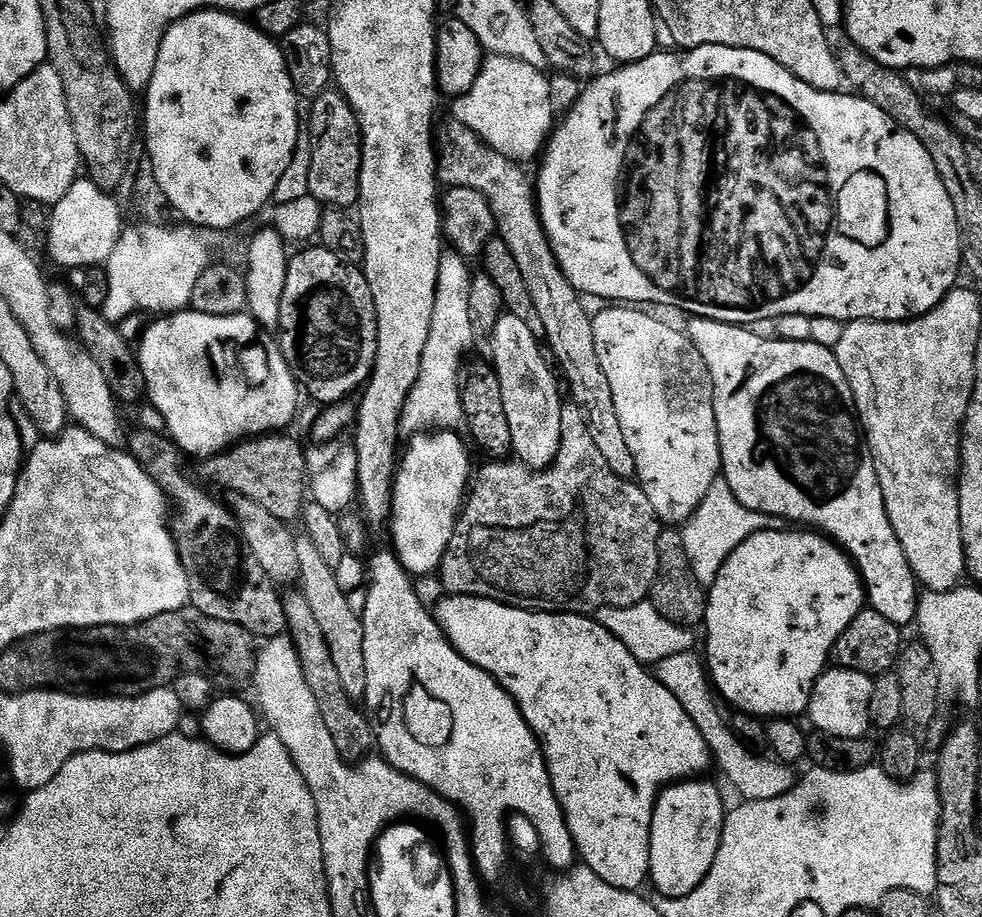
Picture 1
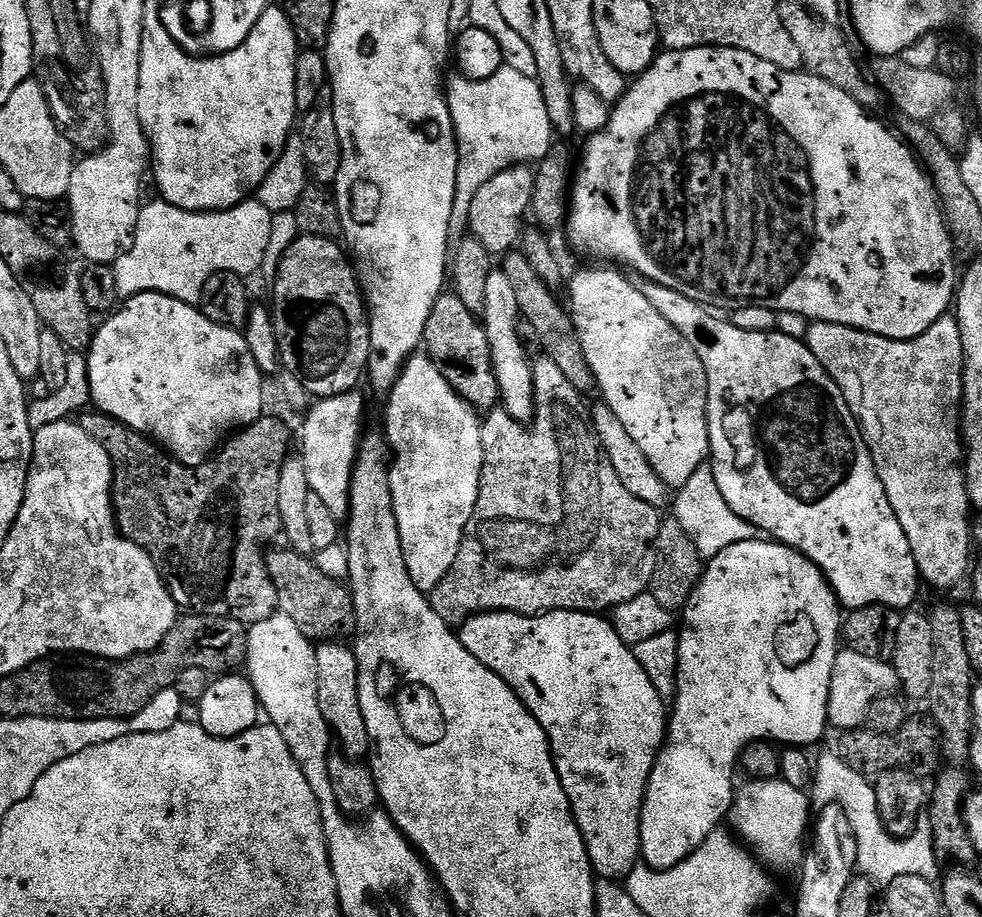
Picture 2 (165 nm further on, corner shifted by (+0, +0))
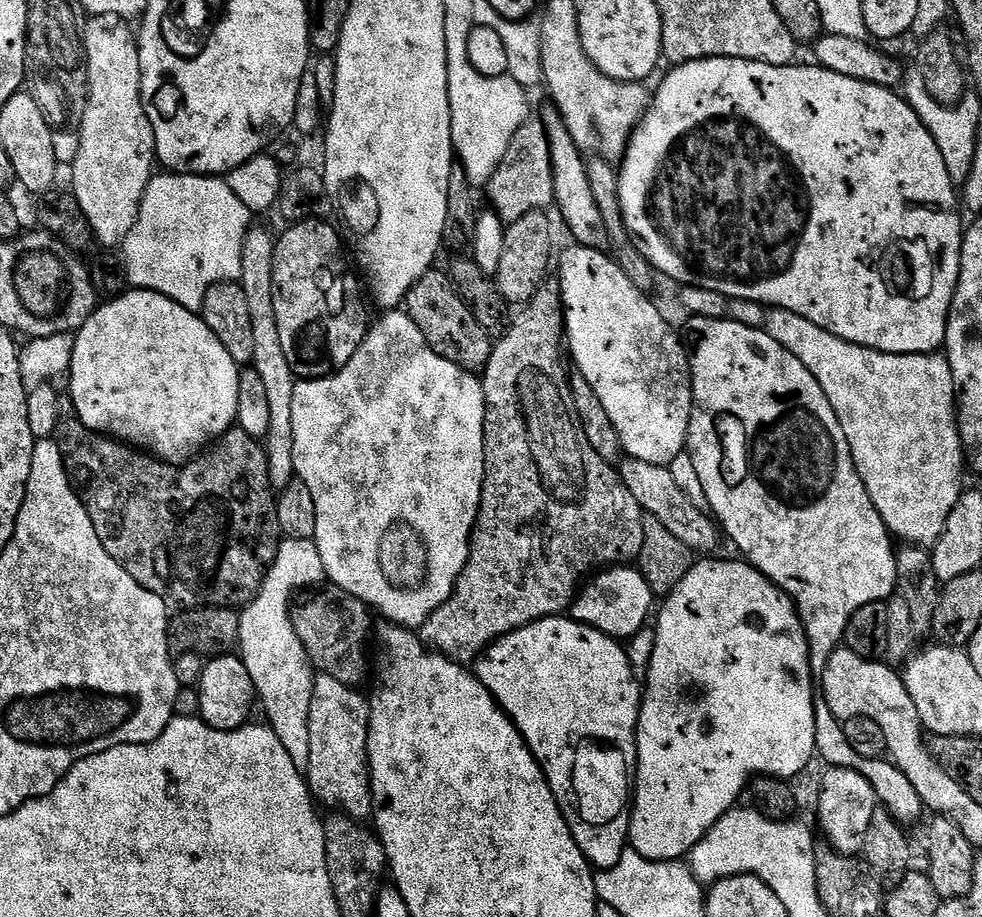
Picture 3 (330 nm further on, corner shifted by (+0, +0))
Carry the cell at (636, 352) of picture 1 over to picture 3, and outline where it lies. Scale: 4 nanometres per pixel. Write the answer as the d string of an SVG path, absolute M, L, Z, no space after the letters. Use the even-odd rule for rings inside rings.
M571 247L566 249L561 256L559 253L558 256L558 268L560 264L558 279L560 281L560 293L564 299L566 348L570 353L571 363L572 360L576 363L574 365L575 371L580 372L582 378L586 378L586 382L590 382L590 387L594 390L594 394L598 394L598 398L602 398L602 407L606 410L606 414L610 414L610 422L614 422L614 430L618 430L621 449L631 459L670 466L674 462L674 458L678 458L678 454L685 451L688 442L688 431L690 430L690 418L692 417L692 371L688 361L689 349L686 347L681 333L679 336L668 325L667 318L656 309L655 302L651 300L653 297L640 292L638 286L634 286L634 282L630 282L630 278L626 278L626 274L620 269L619 264L616 263L615 259L607 251L598 248Z

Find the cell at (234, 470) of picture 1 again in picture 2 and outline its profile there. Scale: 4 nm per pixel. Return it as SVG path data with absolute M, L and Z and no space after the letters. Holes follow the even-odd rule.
M81 411L78 423L82 430L86 430L86 434L103 443L112 460L114 520L123 539L150 553L152 559L156 561L157 568L160 569L160 575L167 583L177 609L202 616L228 617L228 592L232 580L236 578L238 550L244 538L240 516L244 508L248 508L248 502L252 502L252 508L258 508L266 513L266 522L262 525L263 533L265 531L278 537L284 533L278 514L278 485L282 466L290 454L288 449L290 436L285 419L261 415L255 423L239 429L219 451L209 456L197 468L186 467L149 437L143 436L133 428L127 428L124 424L119 424L112 417L105 416L103 412Z

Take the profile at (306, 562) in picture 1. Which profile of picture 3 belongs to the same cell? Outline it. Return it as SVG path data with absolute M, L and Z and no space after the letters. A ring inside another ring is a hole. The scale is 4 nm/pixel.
M317 675L310 685L312 697L308 700L306 719L310 738L310 762L306 766L308 790L317 805L332 808L333 813L352 817L353 820L367 821L372 810L372 772L368 768L368 700L353 685L338 682L338 678Z

